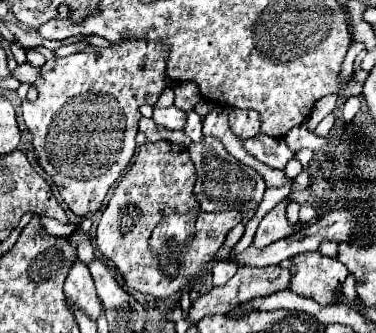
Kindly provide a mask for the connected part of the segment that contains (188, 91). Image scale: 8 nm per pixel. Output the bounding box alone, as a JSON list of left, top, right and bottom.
[173,83,201,111]

